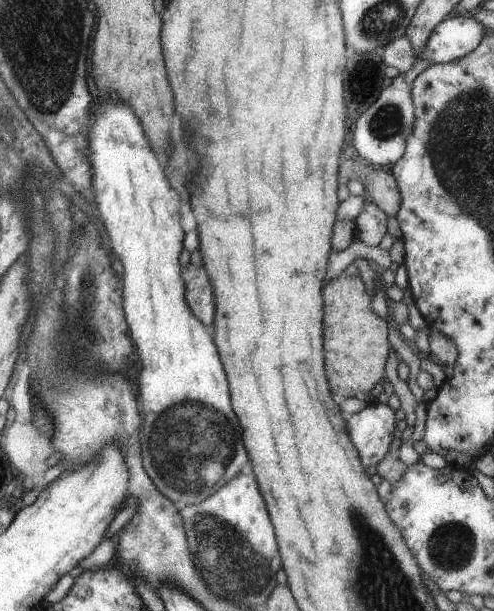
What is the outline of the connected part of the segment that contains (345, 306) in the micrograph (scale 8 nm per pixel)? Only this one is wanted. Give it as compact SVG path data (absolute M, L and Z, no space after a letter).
M340 273L334 279L328 279L322 285L322 299L324 299L324 369L326 369L326 379L330 389L340 395L340 397L363 396L370 387L374 387L380 378L384 377L384 363L391 351L388 343L388 326L386 319L378 317L372 307L370 307L371 297L366 293L366 287L362 280L355 276Z

